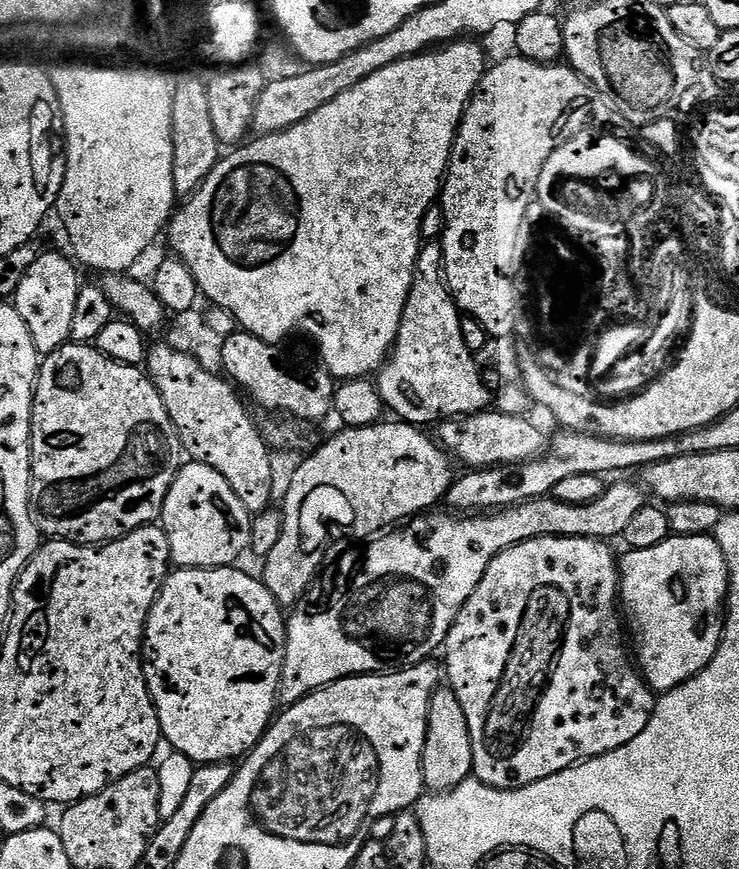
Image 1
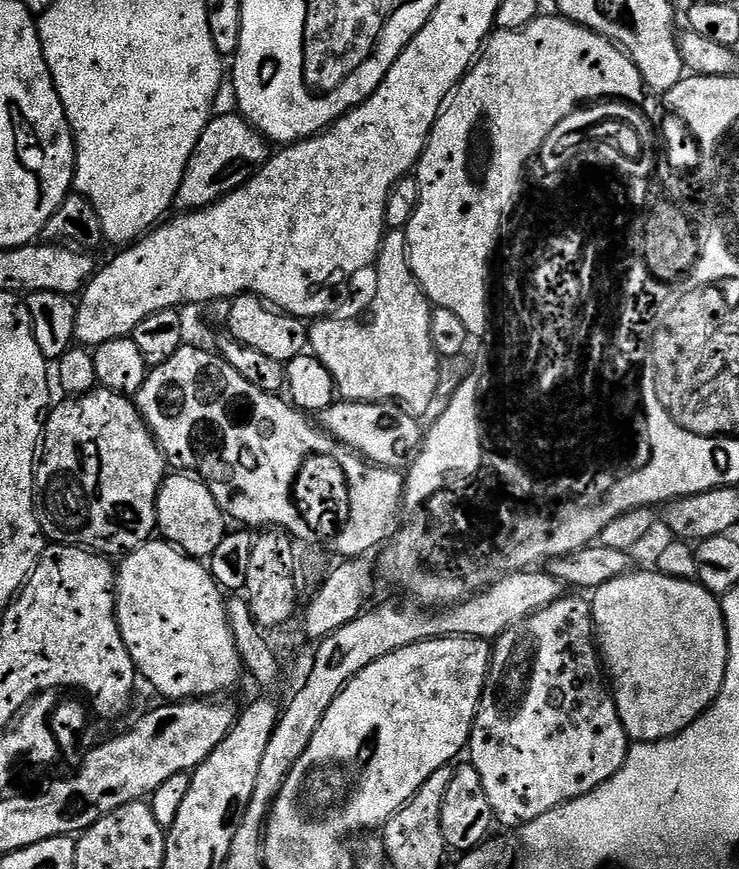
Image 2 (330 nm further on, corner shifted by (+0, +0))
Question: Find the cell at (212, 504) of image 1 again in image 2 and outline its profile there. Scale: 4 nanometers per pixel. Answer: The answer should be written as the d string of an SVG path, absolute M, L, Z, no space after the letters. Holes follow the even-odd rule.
M168 474L156 496L158 532L167 543L176 545L185 556L210 558L226 534L226 517L211 487L192 474Z

